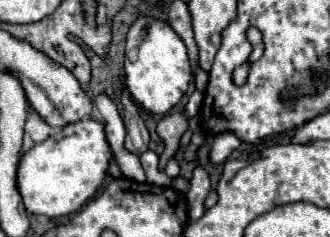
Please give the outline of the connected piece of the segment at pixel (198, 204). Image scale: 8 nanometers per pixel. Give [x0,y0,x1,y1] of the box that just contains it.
[187,165,211,221]

